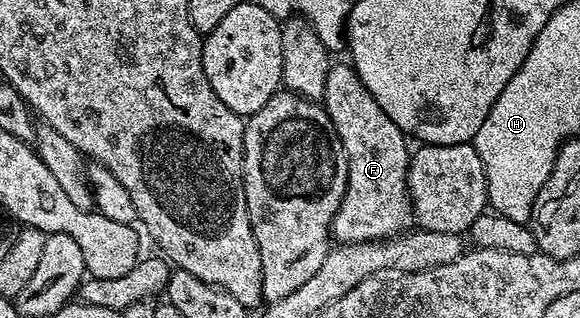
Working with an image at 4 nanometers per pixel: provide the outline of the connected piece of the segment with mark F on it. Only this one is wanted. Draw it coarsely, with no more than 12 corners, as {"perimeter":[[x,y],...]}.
{"perimeter":[[351,63],[329,67],[322,103],[348,167],[339,243],[414,224],[409,137]]}

